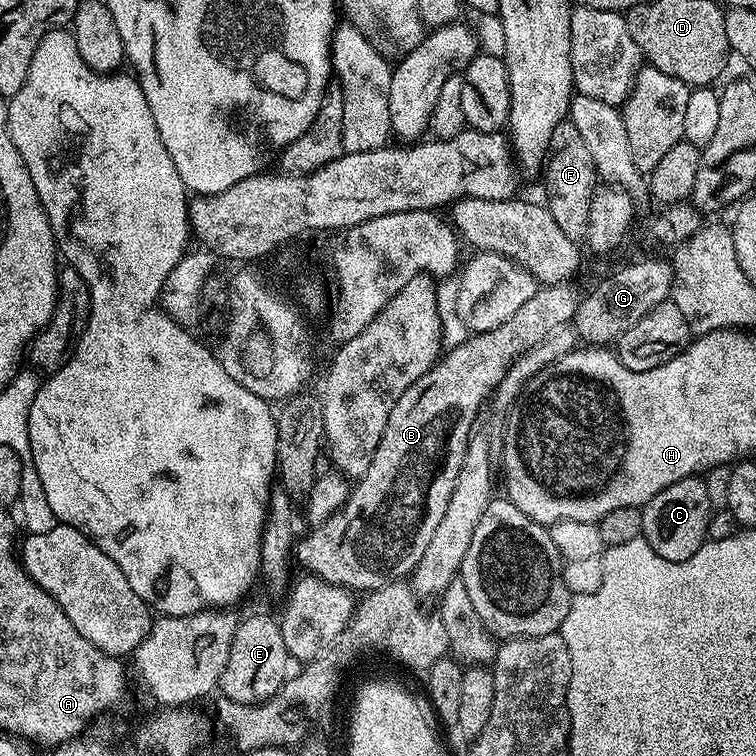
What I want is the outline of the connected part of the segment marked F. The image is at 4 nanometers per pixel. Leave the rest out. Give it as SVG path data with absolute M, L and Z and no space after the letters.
M566 118L556 125L542 169L543 176L544 192L548 195L546 207L550 214L554 214L554 222L558 222L566 238L583 242L586 238L586 222L590 222L590 202L598 187L598 177L590 149L582 139L582 134L578 134L578 126L574 126L571 119Z

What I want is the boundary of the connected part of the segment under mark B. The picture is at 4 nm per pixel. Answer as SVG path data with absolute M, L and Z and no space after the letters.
M569 282L537 287L534 298L527 300L514 318L502 322L502 326L493 332L478 332L469 335L461 344L451 345L428 372L409 386L390 412L370 468L351 485L347 502L329 520L315 525L309 536L299 537L294 560L305 568L305 573L353 593L367 594L387 584L403 581L415 571L446 511L458 470L464 461L468 438L474 432L472 423L476 420L476 411L489 403L500 379L522 353L530 350L530 346L538 346L550 330L556 330L575 317L582 292L574 285Z

